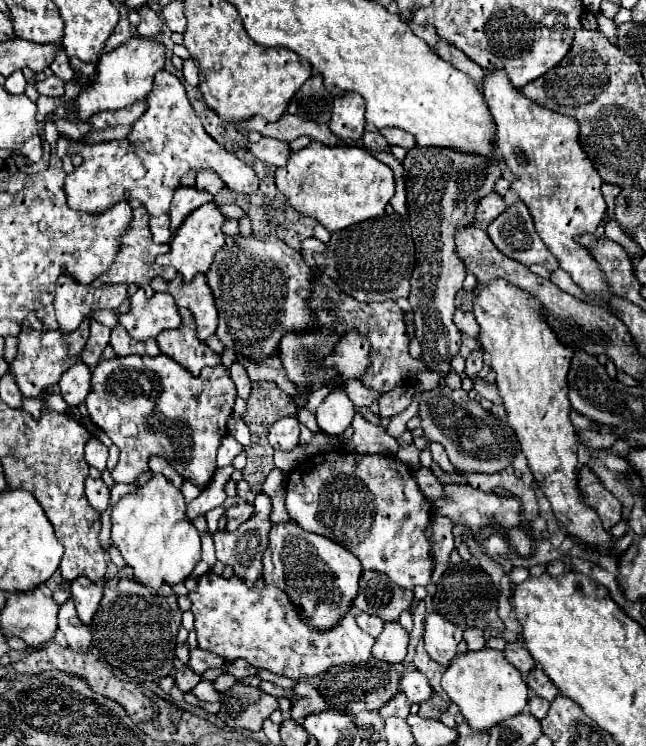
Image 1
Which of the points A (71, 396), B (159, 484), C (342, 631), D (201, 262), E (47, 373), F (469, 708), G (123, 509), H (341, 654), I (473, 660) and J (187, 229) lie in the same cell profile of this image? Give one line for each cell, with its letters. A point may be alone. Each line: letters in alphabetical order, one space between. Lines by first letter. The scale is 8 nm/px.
A
B G
C H
D J
E
F I

